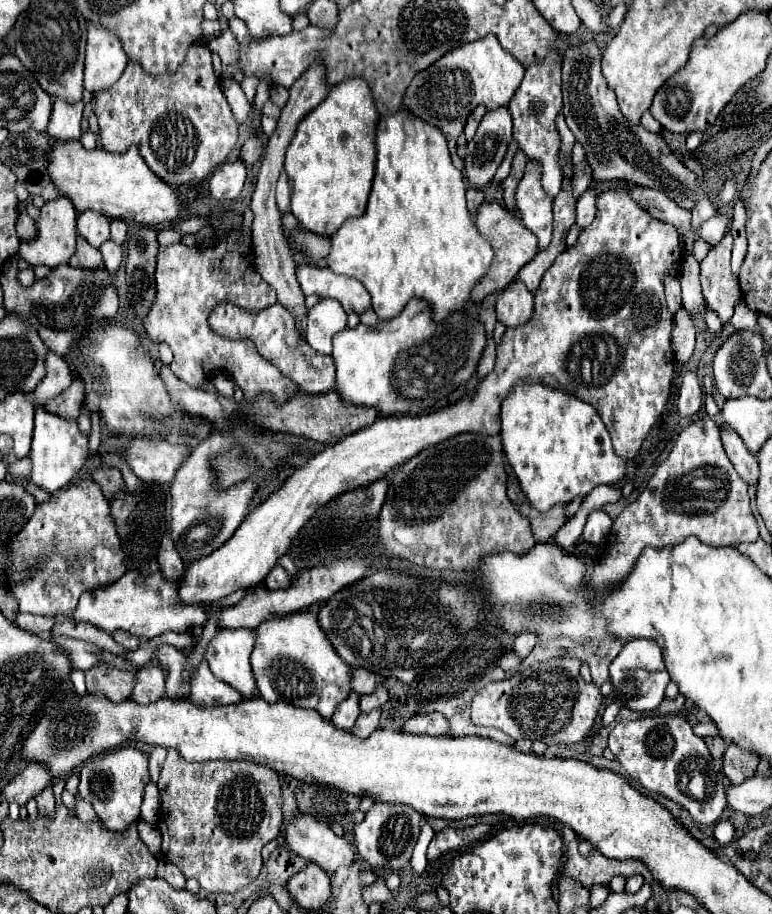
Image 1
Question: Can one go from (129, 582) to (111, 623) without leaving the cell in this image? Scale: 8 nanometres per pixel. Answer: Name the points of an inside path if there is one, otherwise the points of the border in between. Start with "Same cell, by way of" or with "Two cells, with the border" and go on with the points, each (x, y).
Same cell, by way of (121, 608)

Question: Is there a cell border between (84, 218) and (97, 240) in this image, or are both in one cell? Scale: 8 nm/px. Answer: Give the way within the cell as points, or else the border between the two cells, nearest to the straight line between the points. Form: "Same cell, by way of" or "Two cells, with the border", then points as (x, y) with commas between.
Same cell, by way of (94, 226), (95, 239)

